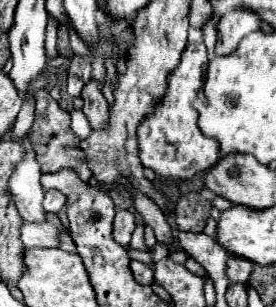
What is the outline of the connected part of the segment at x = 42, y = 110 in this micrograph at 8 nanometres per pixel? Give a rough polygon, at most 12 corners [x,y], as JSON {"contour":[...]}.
{"contour":[[46,89],[36,91],[30,129],[44,173],[92,173],[70,129],[70,113]]}

